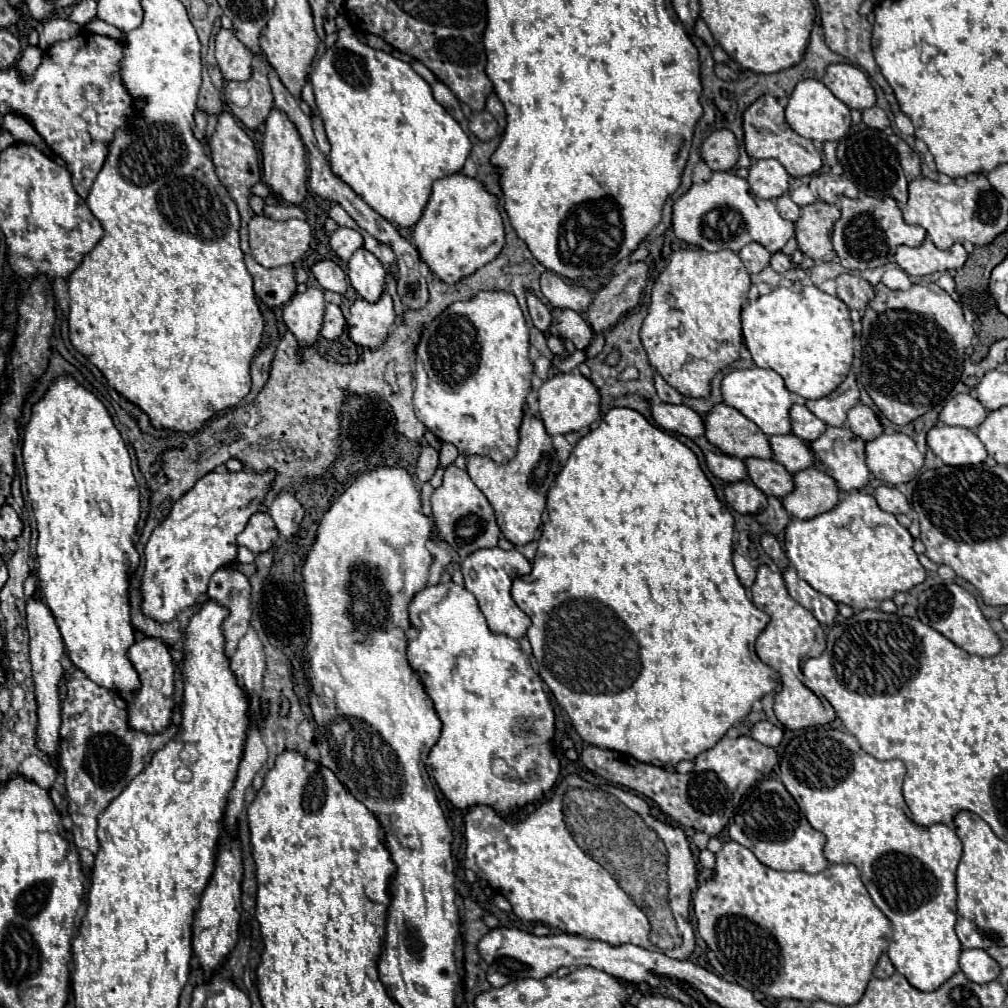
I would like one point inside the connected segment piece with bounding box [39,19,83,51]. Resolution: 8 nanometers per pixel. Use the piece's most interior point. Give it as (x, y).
(54, 30)

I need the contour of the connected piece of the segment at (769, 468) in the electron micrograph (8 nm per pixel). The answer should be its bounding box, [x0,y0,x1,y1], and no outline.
[745,457,795,499]

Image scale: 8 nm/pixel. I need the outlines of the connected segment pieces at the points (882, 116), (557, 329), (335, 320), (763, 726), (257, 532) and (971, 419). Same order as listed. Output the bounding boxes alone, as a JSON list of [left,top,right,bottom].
[[863,105,889,129],[549,309,593,351],[321,305,345,341],[751,721,783,747],[237,511,279,555],[939,393,987,429]]

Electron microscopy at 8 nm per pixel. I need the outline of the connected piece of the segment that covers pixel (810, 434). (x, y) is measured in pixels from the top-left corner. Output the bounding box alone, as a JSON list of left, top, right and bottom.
[789,405,827,441]

